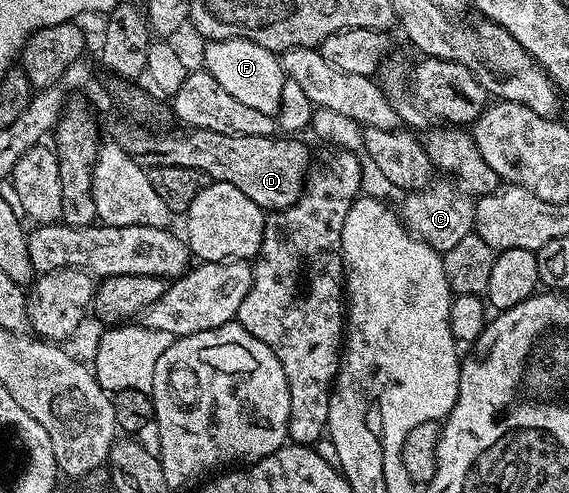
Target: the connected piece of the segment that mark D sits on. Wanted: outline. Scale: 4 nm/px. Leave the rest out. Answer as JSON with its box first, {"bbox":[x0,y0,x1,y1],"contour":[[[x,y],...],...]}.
{"bbox":[133,128,310,211],"contour":[[[207,128],[184,132],[153,132],[137,129],[133,153],[148,168],[164,165],[188,166],[198,169],[211,181],[228,181],[243,191],[263,210],[282,211],[302,195],[310,164],[310,150],[296,138],[276,138],[275,135],[226,135]]]}

